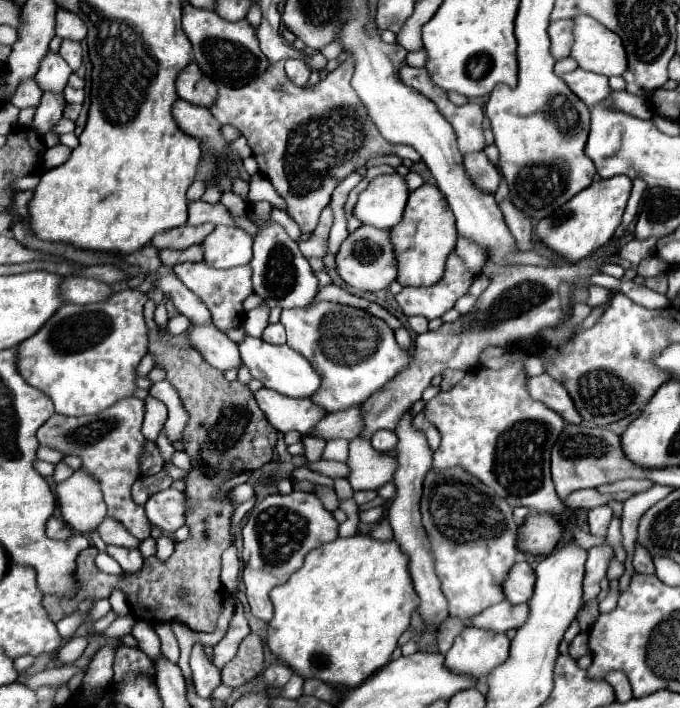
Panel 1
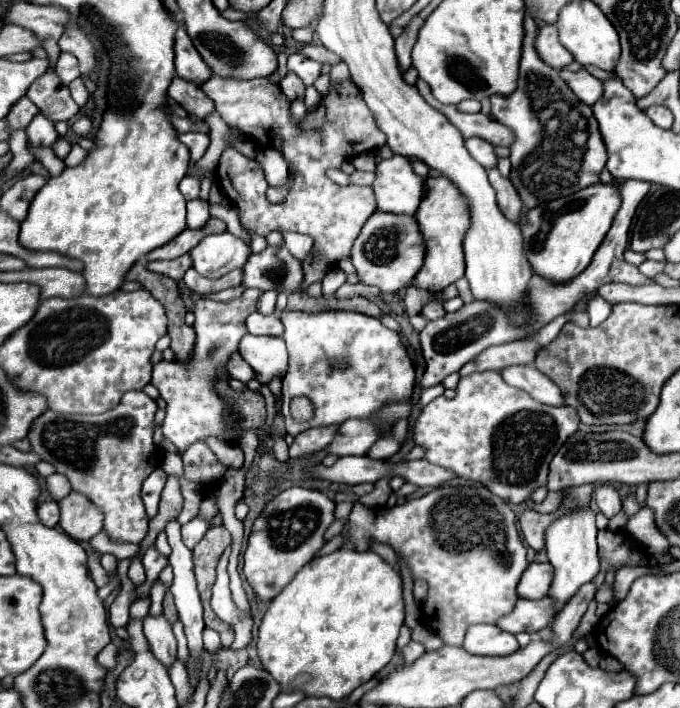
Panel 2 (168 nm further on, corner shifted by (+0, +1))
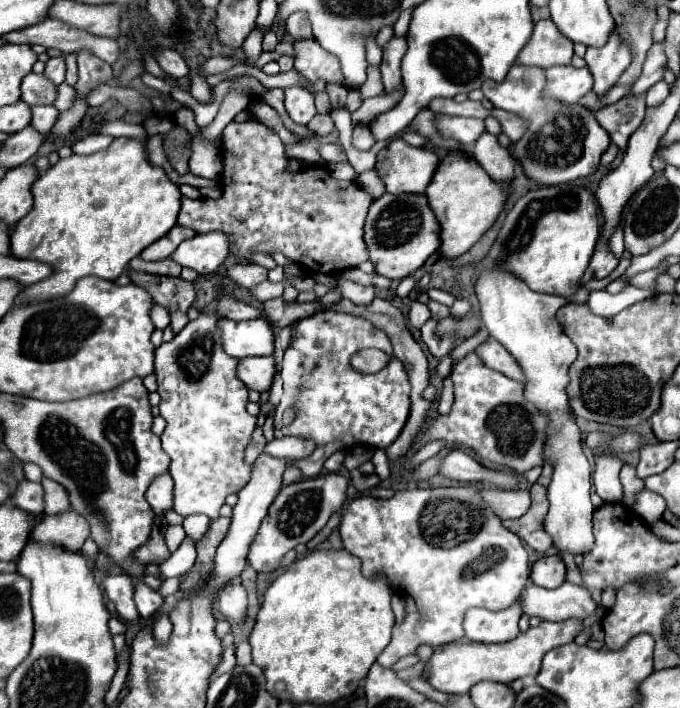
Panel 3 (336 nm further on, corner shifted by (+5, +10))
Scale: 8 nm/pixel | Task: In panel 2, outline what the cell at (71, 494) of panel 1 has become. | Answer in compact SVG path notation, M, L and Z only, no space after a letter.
M70 492L60 504L60 528L76 542L86 542L102 530L102 512L82 494Z

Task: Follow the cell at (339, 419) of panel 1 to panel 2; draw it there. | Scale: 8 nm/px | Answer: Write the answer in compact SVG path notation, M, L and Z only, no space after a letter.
M328 426L328 428L310 428L298 434L294 442L288 446L288 456L298 458L304 454L314 454L318 450L324 450L332 442L336 430L338 426Z

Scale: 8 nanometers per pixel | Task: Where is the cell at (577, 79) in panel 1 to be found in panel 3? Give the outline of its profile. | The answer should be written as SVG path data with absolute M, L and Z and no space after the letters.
M555 65L545 71L545 95L565 103L577 103L593 89L593 77L587 67L575 69L571 65Z

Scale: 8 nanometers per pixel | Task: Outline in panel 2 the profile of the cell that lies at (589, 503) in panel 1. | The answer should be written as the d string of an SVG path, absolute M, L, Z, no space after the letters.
M548 492L548 496L542 502L530 504L528 508L538 510L538 512L554 512L560 506L560 502L562 502L562 494L560 492Z

